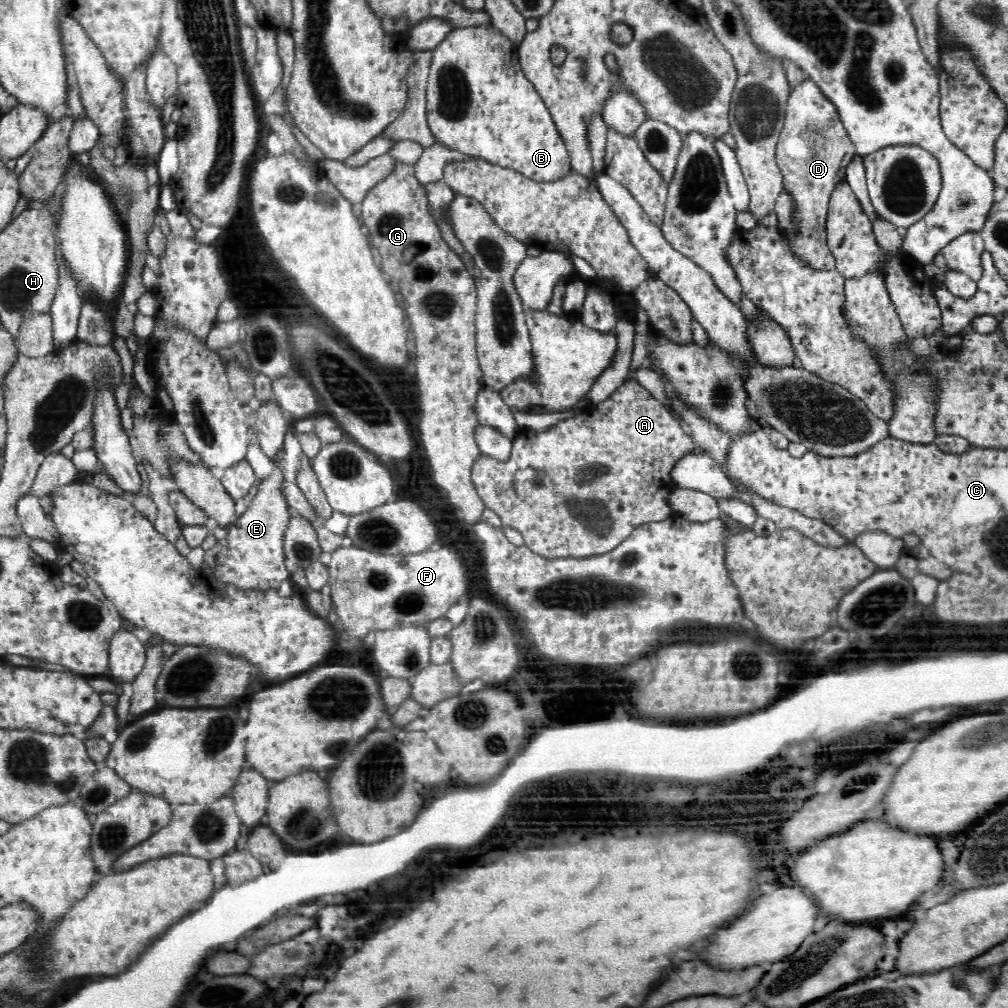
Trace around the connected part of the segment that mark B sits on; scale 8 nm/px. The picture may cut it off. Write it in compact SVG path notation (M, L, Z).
M458 30L433 48L426 89L426 117L436 141L470 157L516 170L538 182L552 182L572 172L569 152L555 119L521 69L518 46L497 30Z

